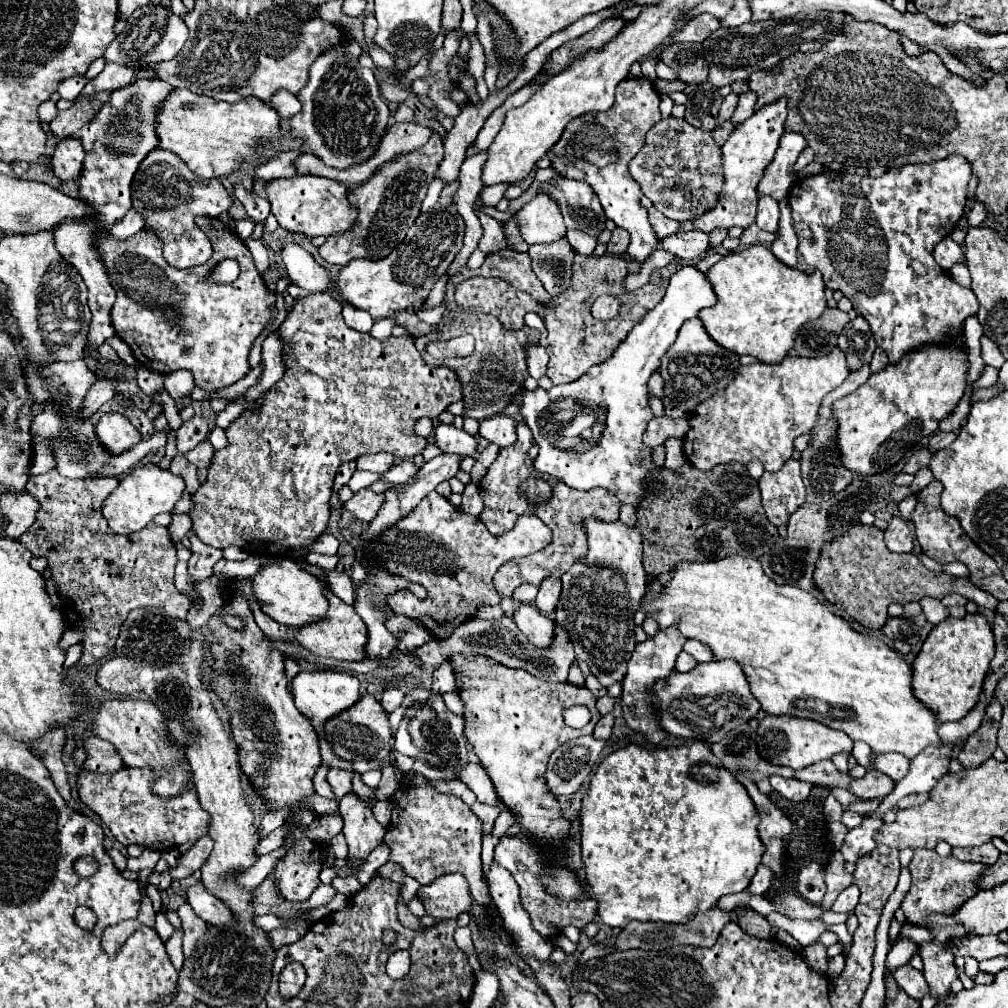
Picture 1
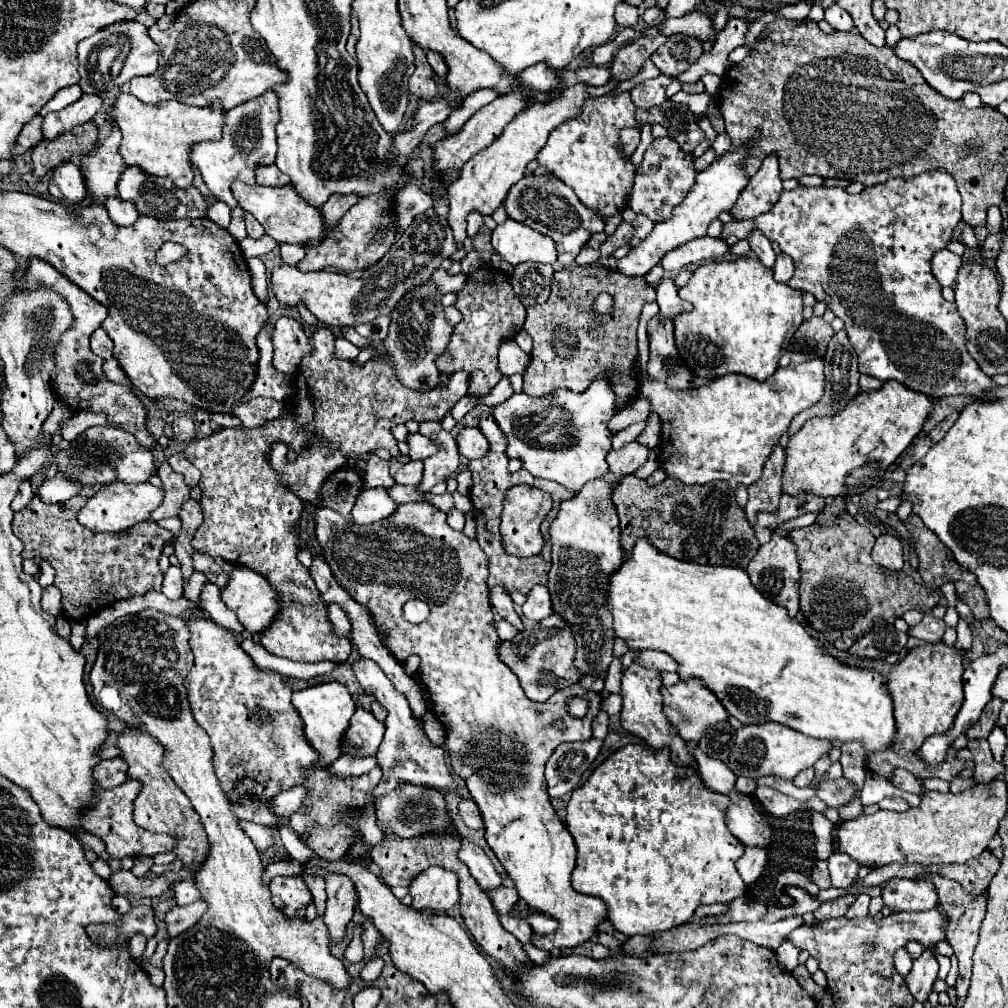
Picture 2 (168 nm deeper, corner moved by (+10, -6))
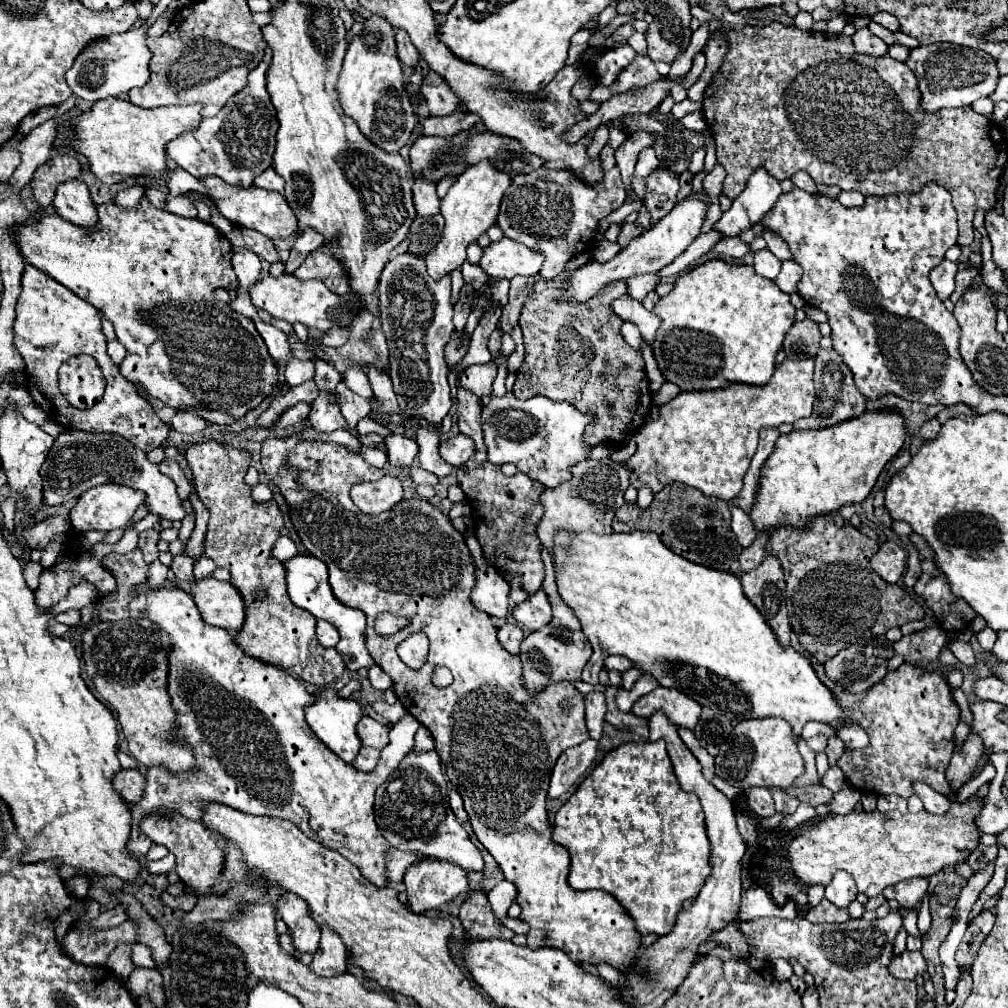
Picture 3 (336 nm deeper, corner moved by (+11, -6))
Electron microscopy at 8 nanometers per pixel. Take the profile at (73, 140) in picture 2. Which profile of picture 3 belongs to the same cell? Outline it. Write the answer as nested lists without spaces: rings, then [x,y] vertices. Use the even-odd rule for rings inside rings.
[[[57,153],[51,161],[41,165],[33,175],[31,189],[35,201],[41,205],[41,209],[49,209],[57,187],[69,179],[79,179],[79,175],[81,175],[81,165],[73,157],[73,153]]]

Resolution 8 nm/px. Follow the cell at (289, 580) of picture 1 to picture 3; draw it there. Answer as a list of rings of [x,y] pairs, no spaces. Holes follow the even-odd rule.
[[[213,577],[197,579],[191,583],[191,595],[205,623],[229,633],[241,629],[245,607],[239,591],[229,581],[217,581]]]

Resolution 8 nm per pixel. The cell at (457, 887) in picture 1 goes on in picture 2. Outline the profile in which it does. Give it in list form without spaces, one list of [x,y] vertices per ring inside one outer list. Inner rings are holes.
[[[428,867],[420,875],[414,877],[410,885],[412,909],[416,911],[450,911],[458,899],[458,879],[452,871],[442,867]]]

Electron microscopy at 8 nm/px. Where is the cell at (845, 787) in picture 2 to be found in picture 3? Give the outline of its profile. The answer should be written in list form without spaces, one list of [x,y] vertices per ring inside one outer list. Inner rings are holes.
[[[791,785],[789,789],[785,789],[785,793],[791,795],[791,797],[797,797],[803,803],[813,805],[813,807],[817,807],[821,803],[829,803],[831,797],[833,797],[833,793],[827,787],[823,787],[823,785],[809,785],[809,787]]]

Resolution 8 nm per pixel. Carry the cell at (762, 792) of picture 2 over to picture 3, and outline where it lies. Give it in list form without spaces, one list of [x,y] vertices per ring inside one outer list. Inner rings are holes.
[[[753,787],[747,793],[747,805],[757,817],[771,817],[775,815],[775,803],[771,791],[765,787]]]

